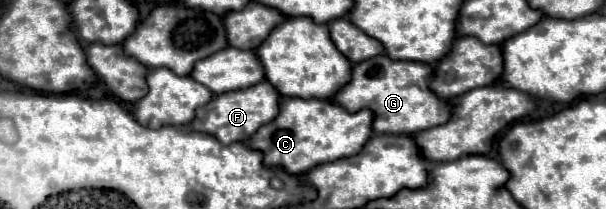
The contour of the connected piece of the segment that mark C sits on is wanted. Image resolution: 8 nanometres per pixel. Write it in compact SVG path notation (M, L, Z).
M283 99L279 105L279 115L257 129L257 133L249 139L249 147L265 151L265 163L269 163L269 167L281 167L291 175L303 175L319 163L357 155L371 137L371 121L373 113L367 109L349 113L343 107L323 99Z

